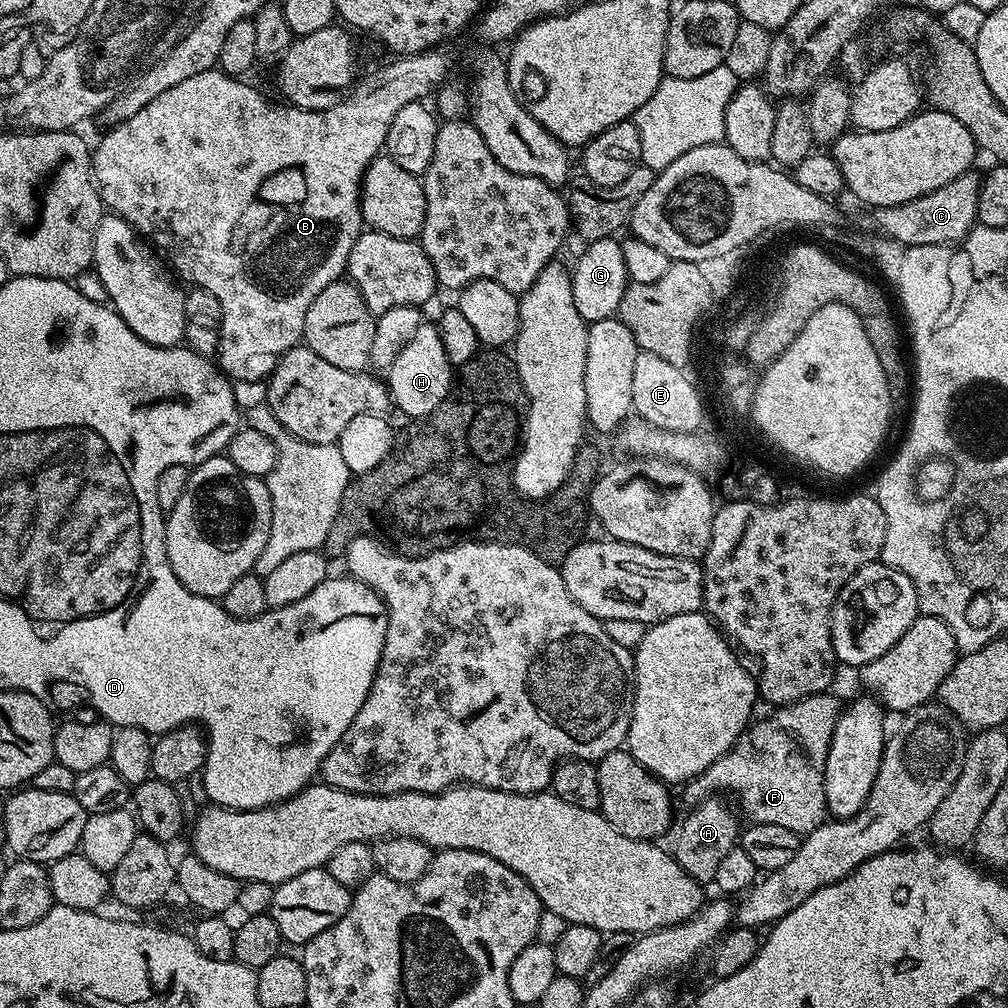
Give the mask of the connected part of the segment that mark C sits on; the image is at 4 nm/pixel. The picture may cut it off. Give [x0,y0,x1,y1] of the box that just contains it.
[875,170,981,246]

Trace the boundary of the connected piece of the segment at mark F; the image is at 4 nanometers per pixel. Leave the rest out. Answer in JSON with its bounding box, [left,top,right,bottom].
[683,692,842,834]

